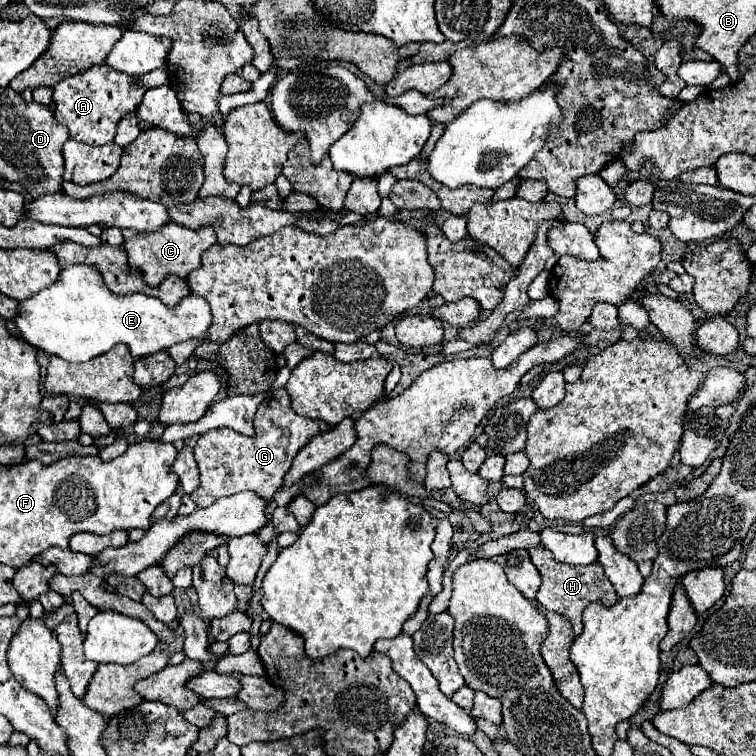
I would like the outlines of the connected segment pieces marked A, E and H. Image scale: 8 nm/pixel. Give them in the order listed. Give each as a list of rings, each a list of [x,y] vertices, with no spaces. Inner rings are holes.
[[[94,65],[80,75],[70,75],[54,85],[54,115],[56,119],[68,127],[70,137],[76,141],[86,141],[94,145],[112,143],[116,135],[116,123],[128,111],[134,111],[138,103],[142,103],[144,87],[134,83],[136,77],[122,75],[106,65]]]
[[[86,263],[62,269],[54,285],[20,303],[16,317],[16,327],[30,345],[72,363],[90,361],[118,343],[126,343],[134,357],[152,355],[176,343],[206,337],[210,325],[212,313],[204,297],[188,293],[182,303],[168,307],[144,293],[114,295],[108,291],[98,267]]]
[[[532,547],[528,549],[532,563],[536,565],[536,569],[542,575],[542,585],[538,589],[538,603],[544,605],[548,611],[556,611],[560,615],[564,615],[572,627],[574,633],[580,635],[582,633],[582,611],[586,609],[586,605],[590,605],[592,601],[602,599],[602,603],[612,605],[616,603],[616,591],[614,585],[610,583],[610,579],[606,579],[602,565],[600,563],[592,563],[592,565],[566,565],[566,563],[558,563],[550,551],[546,551],[544,547]]]

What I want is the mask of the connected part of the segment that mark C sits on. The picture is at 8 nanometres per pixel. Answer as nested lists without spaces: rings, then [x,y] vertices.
[[[166,223],[166,225],[162,225],[162,229],[152,231],[152,233],[134,231],[134,229],[124,229],[122,233],[126,239],[124,249],[126,249],[130,265],[140,269],[146,283],[150,283],[150,285],[162,283],[162,277],[166,277],[166,275],[188,277],[194,269],[200,267],[202,251],[206,251],[210,245],[216,243],[214,227],[210,227],[210,225],[204,225],[196,231],[192,231],[192,229],[180,227],[178,223]]]

